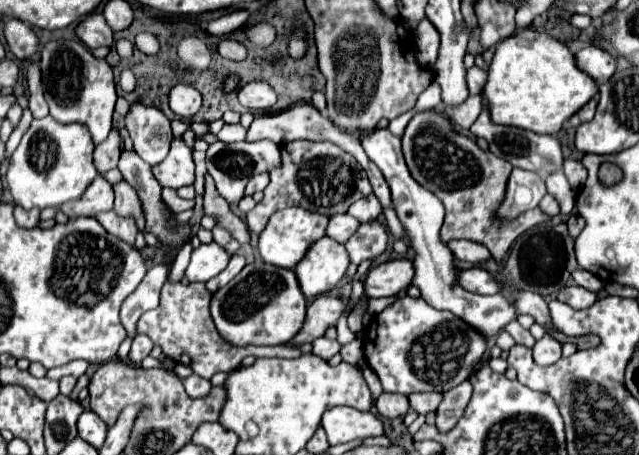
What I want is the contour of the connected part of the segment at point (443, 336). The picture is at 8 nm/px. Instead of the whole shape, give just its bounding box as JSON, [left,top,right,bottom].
[363,297,487,395]

